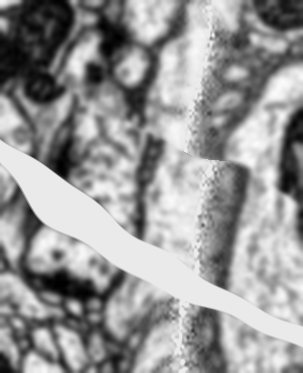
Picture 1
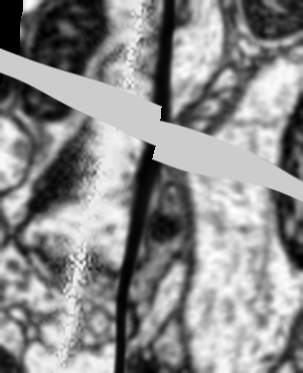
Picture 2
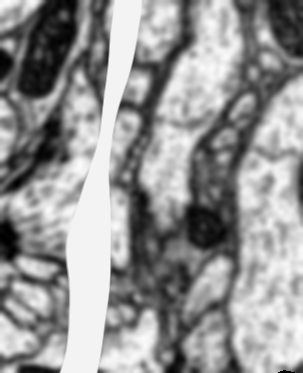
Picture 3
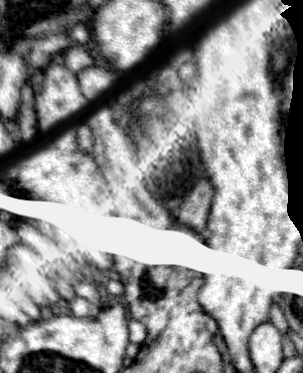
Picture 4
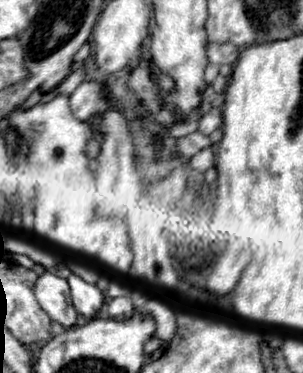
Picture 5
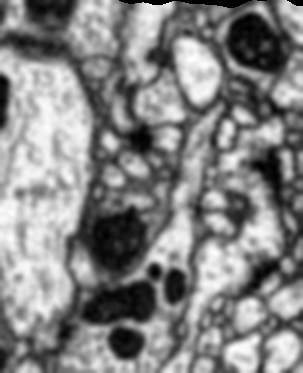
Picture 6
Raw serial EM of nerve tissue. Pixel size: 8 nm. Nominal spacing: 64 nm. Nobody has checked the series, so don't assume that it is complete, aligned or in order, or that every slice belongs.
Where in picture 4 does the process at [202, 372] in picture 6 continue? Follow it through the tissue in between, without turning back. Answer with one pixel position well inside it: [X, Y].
[82, 308]

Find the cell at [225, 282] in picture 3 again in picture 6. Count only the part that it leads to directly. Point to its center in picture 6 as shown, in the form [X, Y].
[81, 266]

